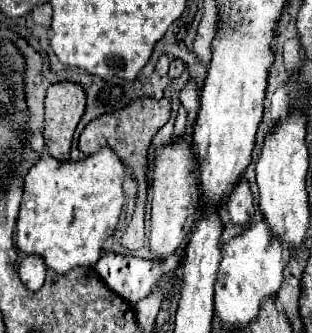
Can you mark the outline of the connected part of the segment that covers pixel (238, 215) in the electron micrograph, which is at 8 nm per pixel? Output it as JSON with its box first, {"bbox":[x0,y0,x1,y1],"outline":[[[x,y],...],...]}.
{"bbox":[227,178,255,228],"outline":[[[241,178],[241,182],[237,184],[235,192],[231,194],[231,200],[227,200],[227,212],[231,216],[231,224],[233,226],[241,226],[241,228],[249,228],[255,208],[253,208],[253,194],[249,190],[249,184]]]}

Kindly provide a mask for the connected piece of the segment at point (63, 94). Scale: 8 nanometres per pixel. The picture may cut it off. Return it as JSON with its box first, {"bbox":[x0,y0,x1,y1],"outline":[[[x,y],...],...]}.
{"bbox":[45,82,85,162],"outline":[[[57,82],[45,96],[45,146],[61,162],[69,160],[69,148],[79,118],[85,112],[85,92],[75,82]]]}

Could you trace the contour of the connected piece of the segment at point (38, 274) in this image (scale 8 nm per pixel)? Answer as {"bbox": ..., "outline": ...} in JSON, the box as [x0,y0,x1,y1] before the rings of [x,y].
{"bbox":[19,254,47,290],"outline":[[[35,254],[25,256],[19,264],[19,278],[29,290],[39,290],[43,286],[45,272],[47,272],[47,266],[45,266],[43,258],[35,256]]]}

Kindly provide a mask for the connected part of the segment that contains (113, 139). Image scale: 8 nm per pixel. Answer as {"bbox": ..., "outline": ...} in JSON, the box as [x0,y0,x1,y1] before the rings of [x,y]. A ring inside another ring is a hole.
{"bbox":[79,96,171,250],"outline":[[[163,96],[159,100],[157,98],[139,98],[139,100],[133,100],[131,104],[127,104],[127,108],[121,108],[119,112],[103,114],[103,116],[95,118],[91,124],[87,124],[87,128],[79,136],[79,150],[83,154],[89,156],[89,154],[101,150],[103,146],[109,146],[131,168],[131,174],[139,182],[139,192],[137,192],[137,204],[135,204],[133,220],[131,220],[127,232],[121,238],[121,244],[125,248],[129,248],[129,250],[137,250],[137,248],[143,248],[147,244],[145,224],[143,224],[145,202],[147,202],[147,188],[149,188],[149,180],[147,180],[147,172],[149,172],[149,166],[147,166],[147,150],[149,150],[151,138],[157,134],[157,130],[169,118],[171,118],[171,100],[169,100],[169,96]]]}

